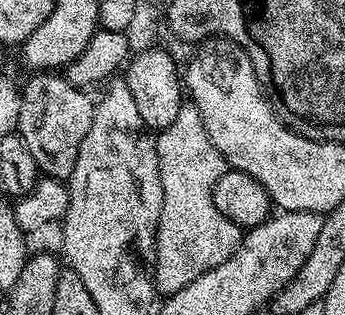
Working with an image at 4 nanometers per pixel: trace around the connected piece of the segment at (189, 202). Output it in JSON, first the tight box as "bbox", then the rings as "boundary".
{"bbox":[154,103,244,295],"boundary":[[[192,103],[180,107],[172,127],[157,134],[160,183],[164,187],[164,203],[154,248],[154,288],[159,294],[169,295],[188,287],[192,279],[220,267],[238,250],[244,236],[243,226],[232,223],[216,211],[214,188],[227,171],[226,160],[208,139],[204,119]]]}

